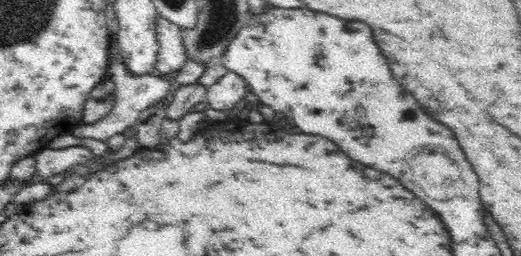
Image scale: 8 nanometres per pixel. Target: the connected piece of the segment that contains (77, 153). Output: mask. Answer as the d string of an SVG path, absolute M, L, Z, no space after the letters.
M69 147L61 150L45 148L34 155L36 172L30 183L44 183L46 177L71 171L75 165L89 163L94 154L87 147Z

